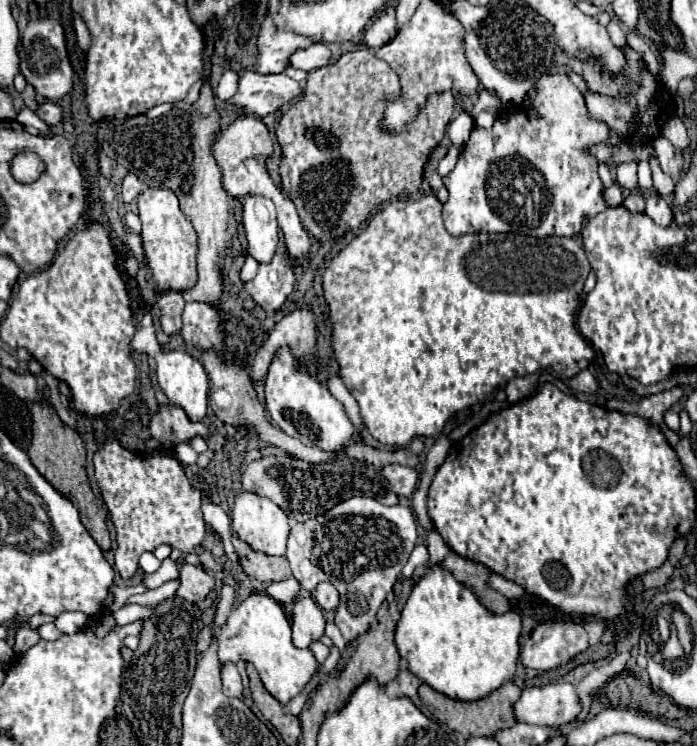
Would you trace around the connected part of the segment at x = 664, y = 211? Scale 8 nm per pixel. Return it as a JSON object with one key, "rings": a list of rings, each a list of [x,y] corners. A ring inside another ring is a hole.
{"rings":[[[655,190],[647,194],[647,208],[645,208],[645,214],[651,216],[659,226],[669,226],[671,220],[673,220],[673,214],[671,214],[669,204],[667,204]]]}

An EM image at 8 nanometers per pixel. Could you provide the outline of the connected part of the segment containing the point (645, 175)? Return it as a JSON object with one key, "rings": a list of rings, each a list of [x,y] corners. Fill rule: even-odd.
{"rings":[[[639,160],[637,166],[639,166],[639,188],[641,188],[643,192],[649,192],[649,190],[653,188],[653,184],[651,184],[651,168],[649,168],[649,162],[647,162],[647,160]]]}

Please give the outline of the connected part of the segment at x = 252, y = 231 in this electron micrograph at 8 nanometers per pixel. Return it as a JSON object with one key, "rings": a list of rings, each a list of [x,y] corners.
{"rings":[[[247,196],[241,200],[243,226],[249,240],[249,254],[259,264],[269,264],[277,252],[279,228],[275,206],[265,196]]]}

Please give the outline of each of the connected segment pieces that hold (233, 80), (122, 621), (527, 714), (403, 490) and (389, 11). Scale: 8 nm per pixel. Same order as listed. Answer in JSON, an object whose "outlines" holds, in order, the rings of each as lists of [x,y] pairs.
{"outlines":[[[[225,70],[219,80],[219,86],[215,90],[215,96],[217,96],[217,100],[225,102],[231,96],[235,96],[235,92],[237,92],[237,74],[233,70]]],[[[127,604],[115,612],[111,612],[113,618],[115,618],[115,624],[117,626],[125,626],[125,624],[131,624],[135,620],[141,620],[141,618],[149,618],[151,616],[151,610],[147,606],[139,606],[139,604]]],[[[545,684],[535,688],[523,688],[521,698],[513,706],[517,722],[537,726],[565,726],[575,722],[581,712],[573,684]]],[[[389,464],[381,470],[381,476],[389,482],[391,490],[397,496],[411,496],[417,488],[417,480],[419,474],[415,468],[409,466],[401,466],[401,464]]],[[[387,6],[367,28],[365,28],[365,34],[363,34],[363,42],[377,50],[381,48],[383,44],[391,42],[395,36],[395,10],[391,6]]]]}

